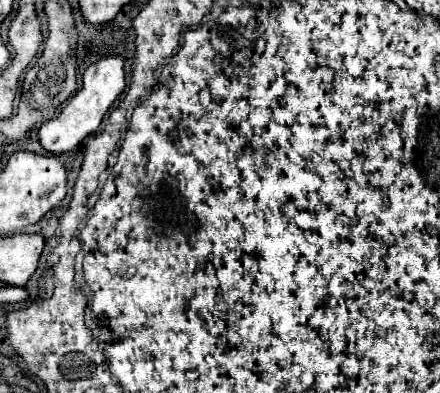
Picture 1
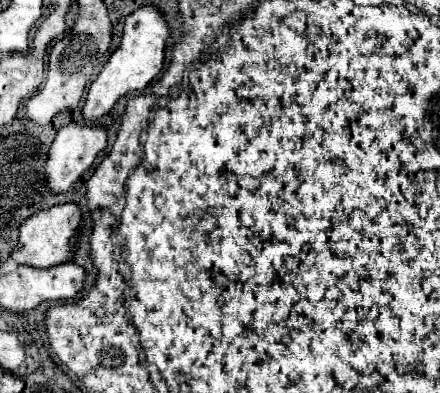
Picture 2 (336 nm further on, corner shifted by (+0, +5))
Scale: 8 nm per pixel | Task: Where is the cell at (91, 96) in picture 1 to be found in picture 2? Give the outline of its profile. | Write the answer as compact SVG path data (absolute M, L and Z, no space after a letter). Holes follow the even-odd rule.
M144 6L134 10L130 16L126 16L120 46L110 54L106 66L102 68L98 78L92 82L86 96L86 104L82 108L82 118L90 122L98 120L116 104L120 96L126 96L128 92L144 90L162 68L166 38L168 38L168 26L158 8Z

